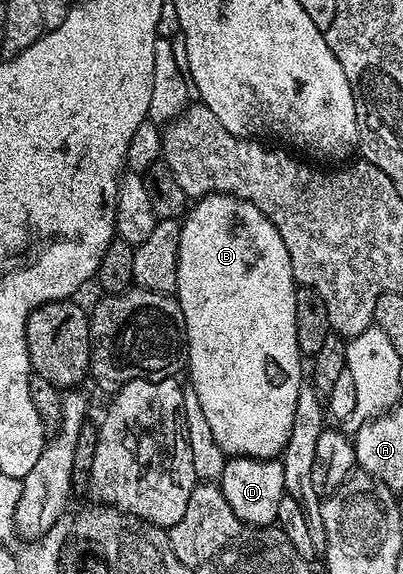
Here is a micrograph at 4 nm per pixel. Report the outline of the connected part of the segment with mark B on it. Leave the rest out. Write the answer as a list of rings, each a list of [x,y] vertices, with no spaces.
[[[209,193],[192,202],[191,208],[181,221],[175,290],[175,296],[185,320],[187,369],[189,365],[187,381],[193,387],[195,395],[199,397],[199,404],[203,407],[208,426],[211,427],[211,435],[215,435],[215,441],[229,457],[277,459],[285,452],[285,444],[291,435],[291,419],[295,419],[295,399],[299,399],[299,391],[303,384],[303,378],[301,378],[303,355],[295,339],[295,291],[298,287],[291,271],[291,255],[287,255],[287,247],[283,244],[279,231],[275,231],[275,223],[271,223],[271,219],[267,219],[267,215],[259,211],[259,207],[226,193]]]

